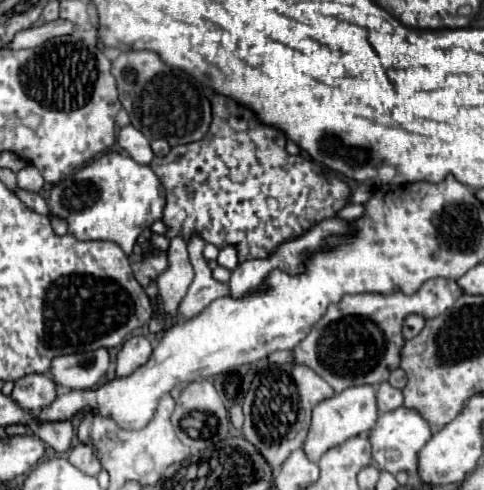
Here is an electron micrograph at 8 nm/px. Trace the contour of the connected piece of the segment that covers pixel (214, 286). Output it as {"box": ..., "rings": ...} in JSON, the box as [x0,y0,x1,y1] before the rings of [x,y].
{"box":[179,236,229,318],"rings":[[[193,236],[187,244],[189,248],[189,258],[195,268],[195,280],[189,286],[189,292],[181,300],[179,312],[185,318],[193,318],[199,312],[203,312],[215,298],[229,294],[229,286],[225,282],[219,282],[213,278],[211,268],[207,266],[207,260],[203,258],[203,246],[205,242],[199,236]]]}

